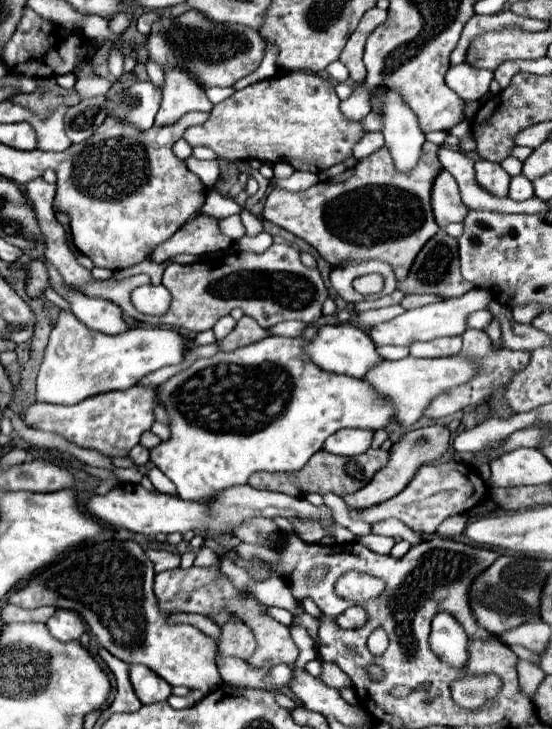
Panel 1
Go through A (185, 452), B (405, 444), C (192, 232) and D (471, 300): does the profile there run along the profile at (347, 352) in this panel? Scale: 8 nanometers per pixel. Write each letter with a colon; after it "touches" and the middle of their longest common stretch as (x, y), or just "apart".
A: touches (323, 369)
B: apart
C: apart
D: touches (372, 340)

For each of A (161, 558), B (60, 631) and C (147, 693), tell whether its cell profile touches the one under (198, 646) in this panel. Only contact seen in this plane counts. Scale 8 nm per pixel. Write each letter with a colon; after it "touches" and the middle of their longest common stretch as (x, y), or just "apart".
A: touches (150, 560)
B: touches (77, 613)
C: touches (153, 672)

